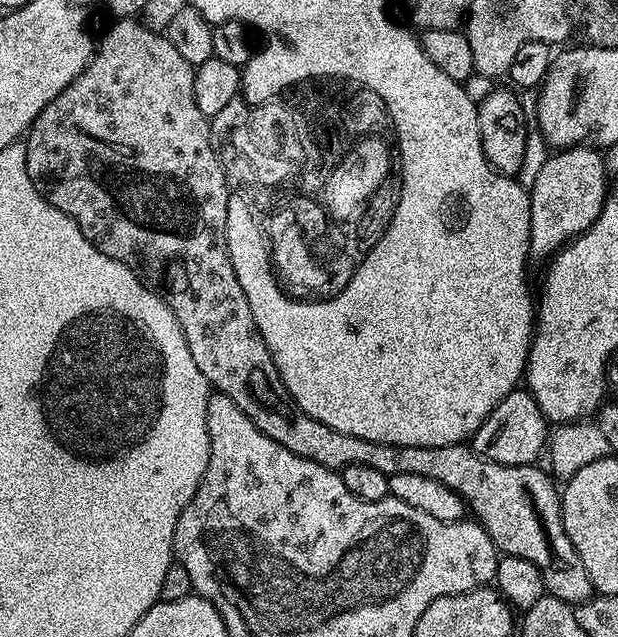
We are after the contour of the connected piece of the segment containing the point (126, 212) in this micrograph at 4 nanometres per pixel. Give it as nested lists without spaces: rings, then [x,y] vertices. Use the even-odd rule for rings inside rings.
[[[136,17],[118,18],[112,23],[114,26],[102,36],[101,42],[96,43],[95,53],[89,62],[83,68],[83,72],[39,116],[34,120],[33,125],[27,131],[25,143],[25,163],[27,164],[27,176],[31,176],[31,184],[43,196],[43,200],[50,202],[59,212],[71,216],[75,224],[107,256],[119,260],[125,266],[130,266],[152,289],[156,290],[165,303],[175,312],[175,320],[183,328],[183,336],[187,340],[187,348],[191,348],[191,356],[198,366],[199,372],[209,381],[210,387],[216,393],[230,398],[235,405],[242,410],[263,432],[263,436],[271,436],[275,444],[287,448],[287,452],[295,452],[295,456],[303,456],[315,464],[323,464],[323,468],[340,472],[345,466],[351,464],[363,464],[375,468],[384,474],[394,474],[395,472],[415,472],[415,476],[431,476],[431,480],[439,480],[439,484],[447,484],[456,494],[465,501],[466,507],[471,511],[472,517],[480,522],[483,529],[493,538],[498,551],[502,555],[510,554],[519,556],[523,560],[531,560],[535,568],[545,581],[545,589],[550,595],[564,602],[587,602],[594,597],[595,591],[591,584],[591,576],[587,576],[587,568],[583,568],[583,560],[579,560],[579,552],[575,552],[575,544],[567,540],[567,532],[563,528],[563,516],[561,515],[561,495],[558,487],[553,487],[554,479],[550,477],[544,469],[540,470],[540,465],[531,466],[508,466],[507,464],[495,464],[491,460],[481,457],[475,453],[468,445],[458,444],[456,446],[384,446],[371,440],[359,440],[359,436],[347,436],[347,432],[335,432],[335,428],[327,428],[319,420],[307,416],[293,403],[292,396],[287,392],[279,372],[275,368],[273,353],[267,348],[259,328],[255,324],[255,316],[251,316],[251,304],[247,304],[247,296],[243,296],[243,288],[239,288],[239,280],[235,276],[235,268],[231,268],[231,256],[227,252],[227,240],[225,239],[225,229],[227,228],[227,204],[229,203],[230,189],[225,185],[226,167],[221,165],[221,159],[211,148],[211,136],[209,135],[209,119],[199,112],[199,104],[195,104],[195,84],[193,83],[194,67],[179,56],[175,44],[165,38],[164,33],[151,29],[145,25],[144,21]]]

